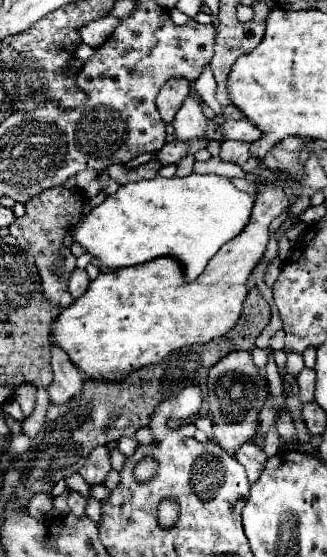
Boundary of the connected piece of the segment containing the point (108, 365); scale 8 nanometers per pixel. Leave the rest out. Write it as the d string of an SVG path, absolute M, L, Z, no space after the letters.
M281 171L275 177L275 181L257 179L259 187L255 195L255 207L247 227L243 229L241 235L237 235L219 249L219 253L209 261L205 271L193 283L185 279L185 269L175 257L159 257L139 267L123 267L119 271L99 273L99 277L89 283L87 291L69 309L59 313L59 317L51 327L53 341L69 353L71 361L89 379L121 379L133 369L163 361L165 355L169 355L179 347L193 343L207 343L211 339L223 337L239 321L245 297L249 293L247 279L267 249L271 221L291 207L289 197L285 193L287 179L291 179L291 175L285 171Z

